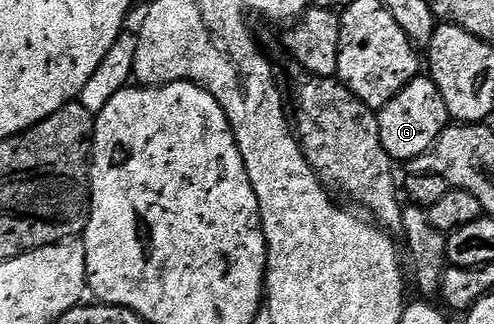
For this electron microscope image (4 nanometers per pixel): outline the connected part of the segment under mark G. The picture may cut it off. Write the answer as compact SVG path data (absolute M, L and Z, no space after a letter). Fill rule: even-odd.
M428 76L412 78L388 104L380 107L377 119L383 148L397 164L408 164L426 154L451 122L447 104L443 104L443 92Z

